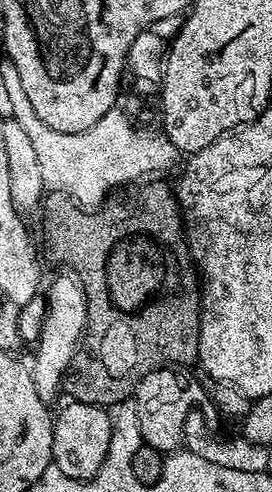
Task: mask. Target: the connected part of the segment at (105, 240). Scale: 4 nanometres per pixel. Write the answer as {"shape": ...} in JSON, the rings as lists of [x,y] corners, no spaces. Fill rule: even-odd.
{"shape":[[[152,179],[143,186],[144,190],[133,199],[129,205],[112,205],[89,211],[71,200],[66,193],[49,192],[42,202],[42,214],[44,213],[44,245],[48,253],[65,270],[77,274],[86,295],[86,307],[88,308],[88,326],[84,328],[83,338],[72,357],[72,364],[68,372],[64,374],[62,386],[65,394],[74,401],[111,407],[120,401],[127,401],[133,396],[138,383],[150,371],[165,367],[195,366],[198,361],[198,339],[200,338],[200,278],[195,265],[192,264],[192,253],[188,249],[188,238],[184,235],[184,218],[180,203],[176,199],[176,190],[164,179]]]}

